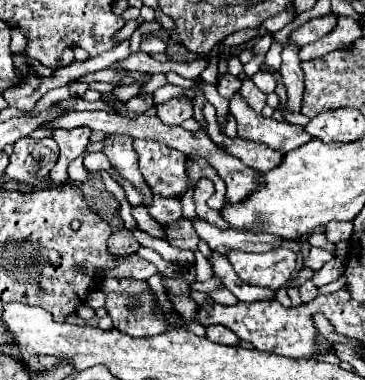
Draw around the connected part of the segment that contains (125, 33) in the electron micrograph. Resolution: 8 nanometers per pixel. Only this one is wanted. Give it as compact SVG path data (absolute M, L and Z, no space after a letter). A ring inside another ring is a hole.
M137 19L127 21L124 27L114 35L115 42L119 43L125 39L129 39L138 26L139 22Z

